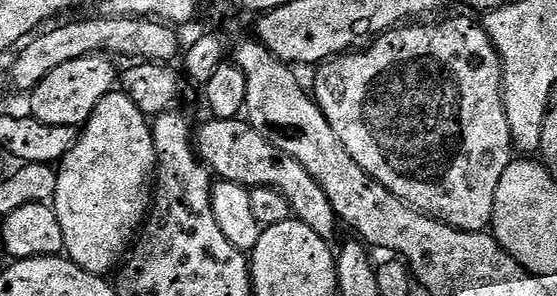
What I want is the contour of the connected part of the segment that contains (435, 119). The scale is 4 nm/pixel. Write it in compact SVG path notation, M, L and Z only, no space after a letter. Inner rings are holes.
M452 17L449 21L440 21L437 25L424 25L428 23L405 23L395 29L390 29L377 37L371 45L363 51L342 53L332 60L323 62L315 70L316 89L314 100L326 115L330 127L342 139L346 151L378 183L391 191L394 196L412 208L428 214L439 221L452 225L455 229L464 232L483 233L491 226L494 215L494 197L498 195L498 183L502 180L502 173L514 159L514 146L510 123L506 119L504 106L504 67L500 63L500 53L494 47L488 32L483 24L471 21L468 17Z

